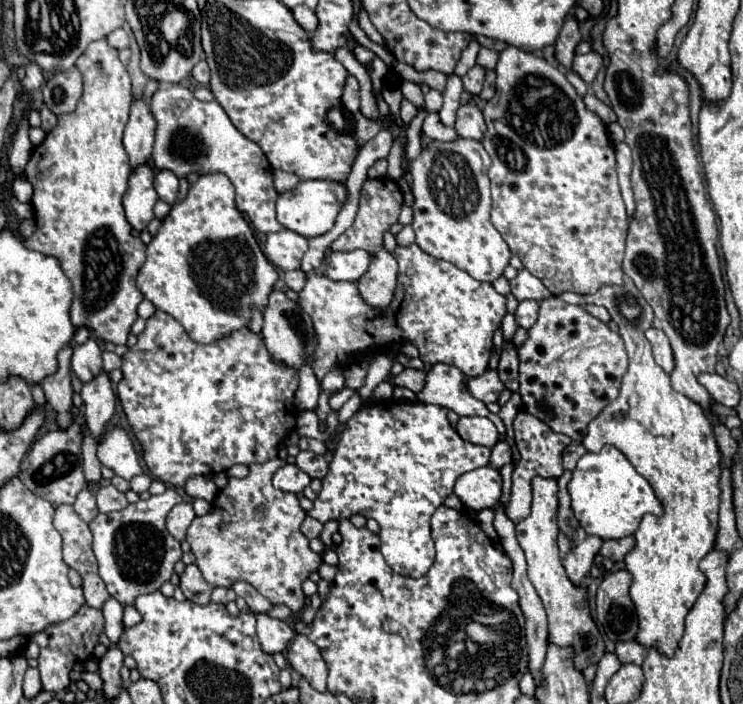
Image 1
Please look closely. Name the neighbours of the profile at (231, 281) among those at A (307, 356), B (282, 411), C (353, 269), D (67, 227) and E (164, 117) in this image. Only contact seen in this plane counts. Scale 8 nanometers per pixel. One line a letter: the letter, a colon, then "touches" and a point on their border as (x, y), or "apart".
A: touches (268, 300)
B: touches (188, 334)
C: apart
D: touches (137, 274)
E: touches (234, 195)

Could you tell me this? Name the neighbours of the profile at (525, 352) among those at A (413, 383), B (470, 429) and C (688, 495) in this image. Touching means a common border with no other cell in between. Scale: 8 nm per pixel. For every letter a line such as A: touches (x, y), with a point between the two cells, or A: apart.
A: apart
B: apart
C: touches (620, 385)

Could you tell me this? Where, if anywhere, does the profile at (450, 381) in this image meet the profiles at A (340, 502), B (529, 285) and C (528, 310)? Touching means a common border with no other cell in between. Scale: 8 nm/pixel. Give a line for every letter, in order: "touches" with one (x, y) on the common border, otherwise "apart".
A: touches (432, 403)
B: apart
C: apart

